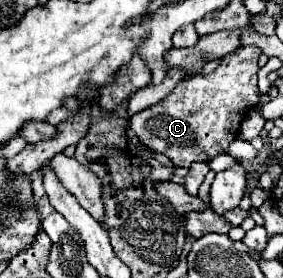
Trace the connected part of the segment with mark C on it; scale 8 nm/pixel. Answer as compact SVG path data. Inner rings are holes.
M239 47L227 57L223 57L219 69L209 75L193 75L181 81L171 95L167 95L159 105L139 111L131 117L129 125L143 145L167 155L175 165L189 167L193 161L209 163L213 157L227 153L245 111L259 103L257 91L257 61L259 47Z

